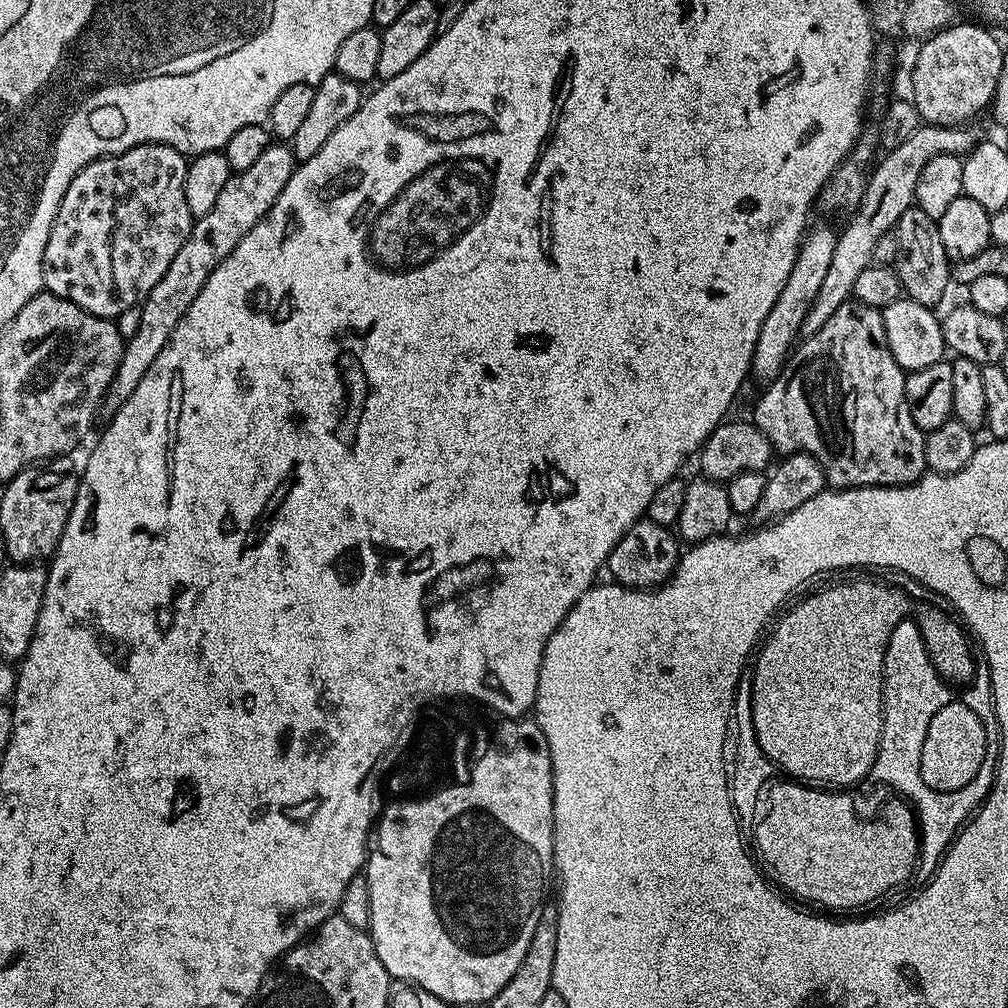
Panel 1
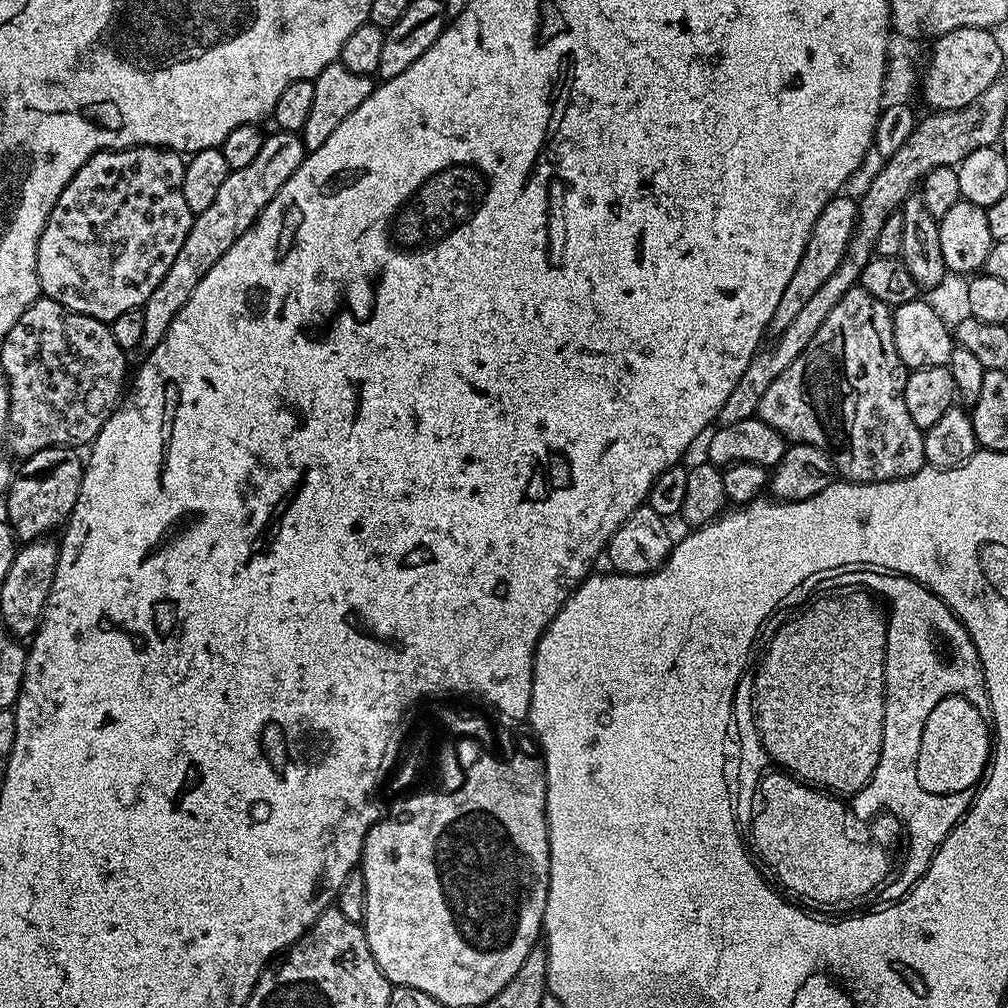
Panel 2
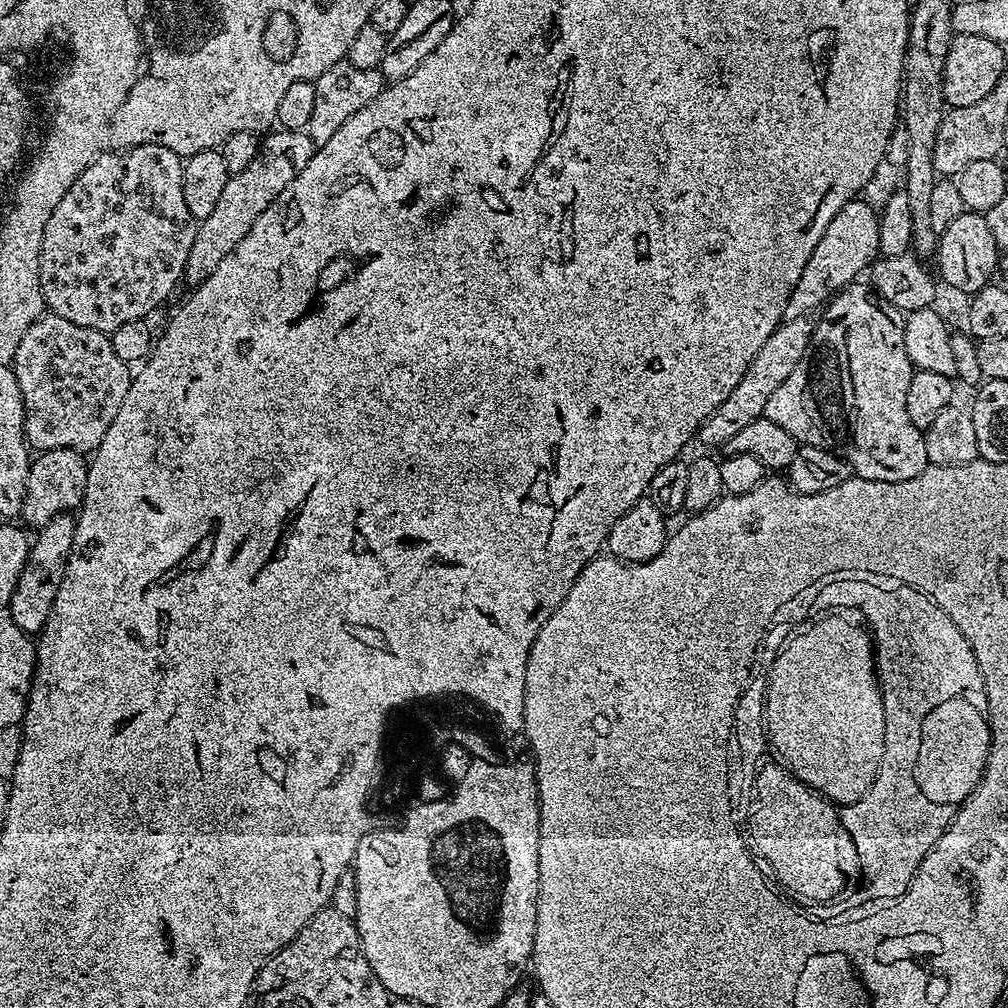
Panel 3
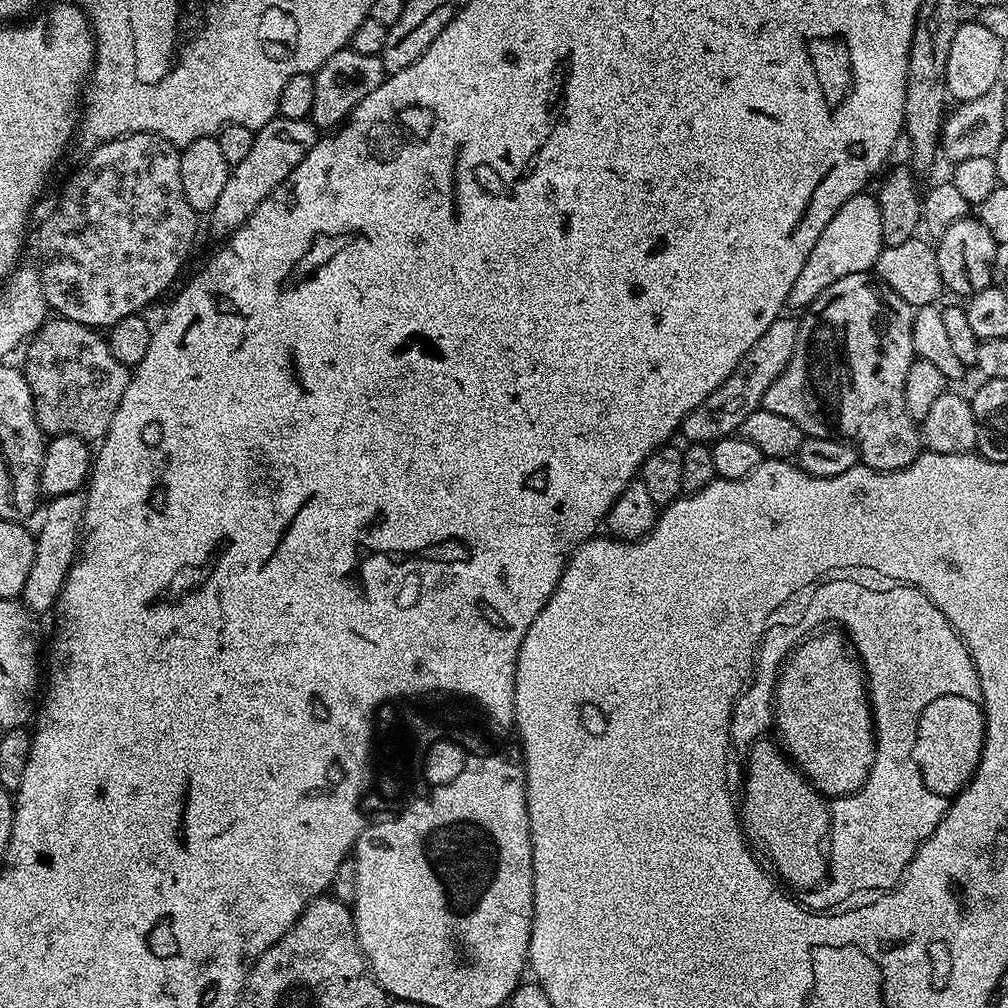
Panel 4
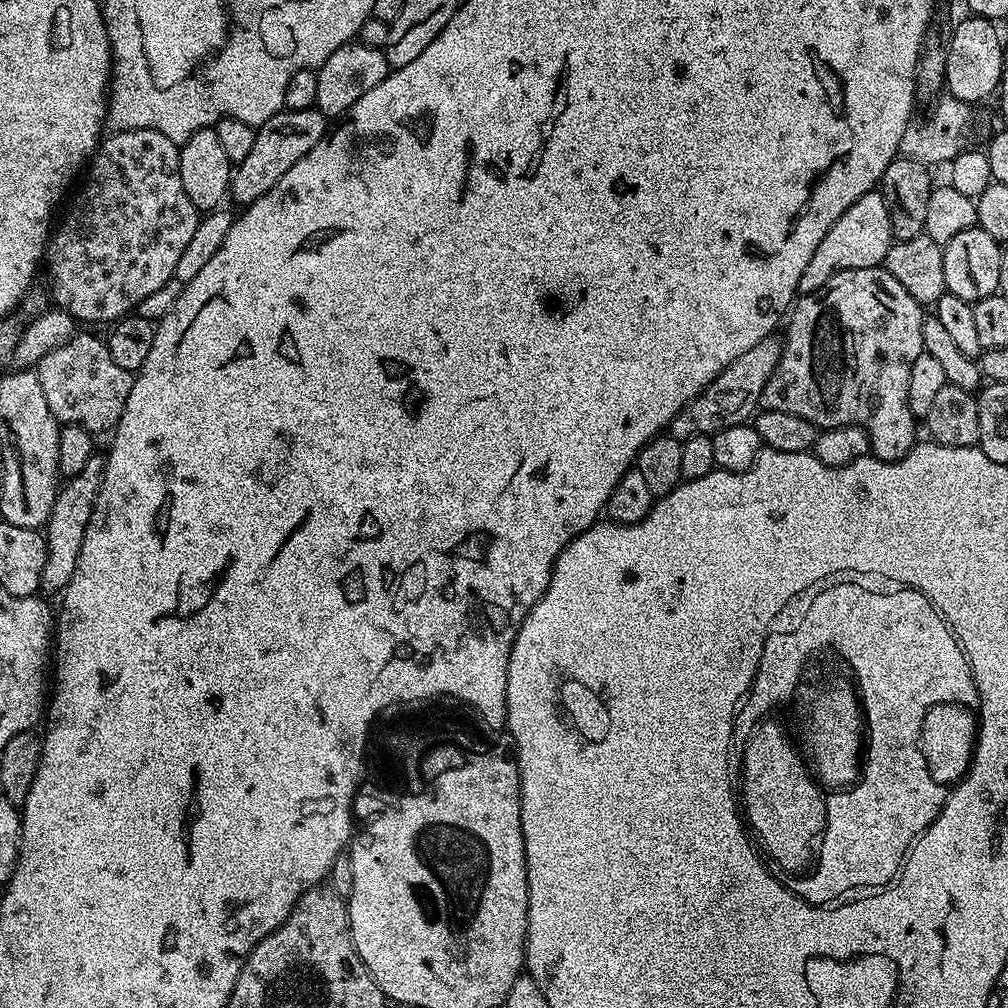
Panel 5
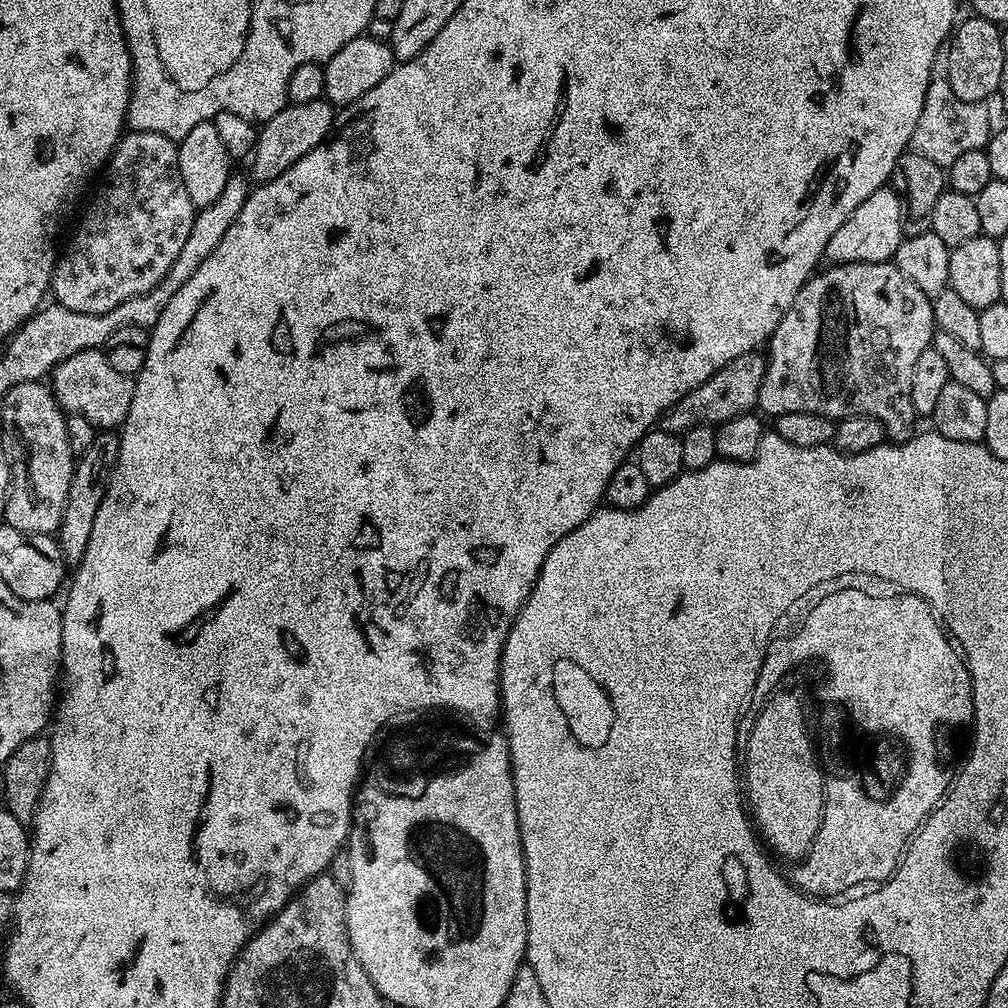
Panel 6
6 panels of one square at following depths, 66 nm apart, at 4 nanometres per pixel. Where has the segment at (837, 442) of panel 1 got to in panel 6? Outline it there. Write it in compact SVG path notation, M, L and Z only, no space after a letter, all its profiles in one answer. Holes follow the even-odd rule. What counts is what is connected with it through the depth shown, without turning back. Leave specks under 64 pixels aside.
M854 262L853 264L833 264L825 267L817 271L812 279L807 280L802 290L798 290L798 298L794 298L790 310L786 310L782 322L778 322L778 326L766 341L768 352L766 351L764 377L760 387L759 411L765 417L769 416L768 418L775 418L787 412L809 412L810 414L822 414L837 422L845 420L848 416L869 416L882 424L884 435L889 441L911 440L918 432L916 428L918 417L914 410L914 402L910 398L910 382L914 382L914 366L918 363L918 357L922 354L922 350L930 347L933 335L934 321L930 297L922 290L918 290L918 286L914 286L914 282L910 282L910 278L906 278L906 274L902 274L902 270L898 270L895 263Z

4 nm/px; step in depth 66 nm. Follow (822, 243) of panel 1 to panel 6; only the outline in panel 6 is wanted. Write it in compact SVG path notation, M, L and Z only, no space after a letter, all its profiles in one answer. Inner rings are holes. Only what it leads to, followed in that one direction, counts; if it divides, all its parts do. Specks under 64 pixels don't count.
M885 186L874 190L842 226L838 226L838 231L826 242L824 260L829 265L833 264L853 264L854 262L878 262L883 264L891 261L895 257L900 241L906 235L906 213L904 201L900 199L896 189Z

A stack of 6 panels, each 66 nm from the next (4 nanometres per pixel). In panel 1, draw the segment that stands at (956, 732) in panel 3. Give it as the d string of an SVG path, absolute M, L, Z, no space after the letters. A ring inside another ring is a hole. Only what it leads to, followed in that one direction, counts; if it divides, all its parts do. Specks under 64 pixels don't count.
M953 700L934 714L919 760L919 772L926 786L936 792L950 793L966 786L980 775L983 762L987 759L985 726L979 713L969 704Z

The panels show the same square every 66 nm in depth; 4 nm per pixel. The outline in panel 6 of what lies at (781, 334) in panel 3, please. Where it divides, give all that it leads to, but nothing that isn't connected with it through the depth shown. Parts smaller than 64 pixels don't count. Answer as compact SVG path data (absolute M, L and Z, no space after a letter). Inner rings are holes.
M759 351L747 352L734 358L729 364L722 366L722 370L718 370L710 379L702 382L702 386L690 390L686 398L682 398L674 407L668 409L660 417L659 431L683 434L694 426L715 426L722 422L730 422L730 418L738 418L742 414L752 412L760 399L765 363L765 357Z

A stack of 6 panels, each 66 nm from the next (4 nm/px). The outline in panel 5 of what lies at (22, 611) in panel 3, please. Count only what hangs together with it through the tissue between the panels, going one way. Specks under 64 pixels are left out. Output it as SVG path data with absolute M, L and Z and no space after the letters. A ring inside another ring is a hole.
M94 454L72 476L63 481L62 487L57 491L56 501L50 510L50 518L46 525L46 539L48 553L46 566L42 570L40 579L41 589L46 593L59 593L74 578L74 566L78 566L78 554L82 550L82 538L86 534L86 526L90 522L90 514L94 510L94 502L98 498L98 490L102 486L104 477L105 457Z

